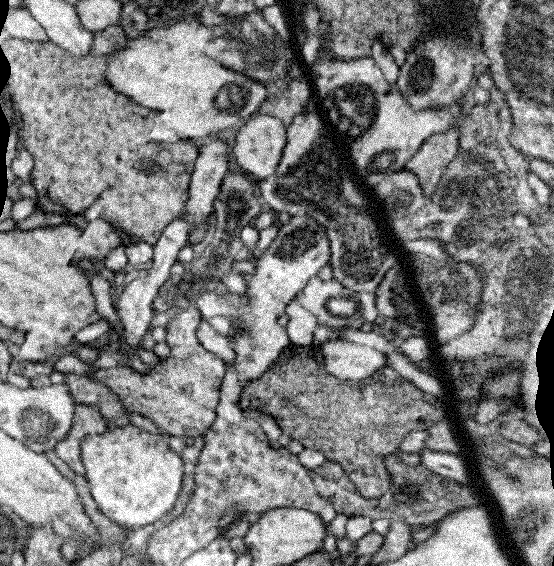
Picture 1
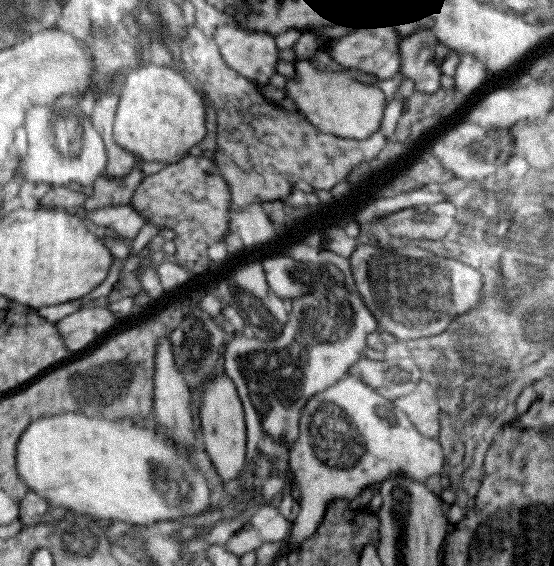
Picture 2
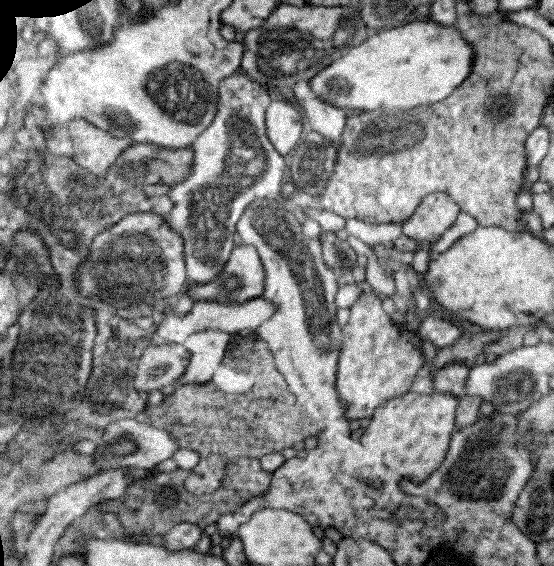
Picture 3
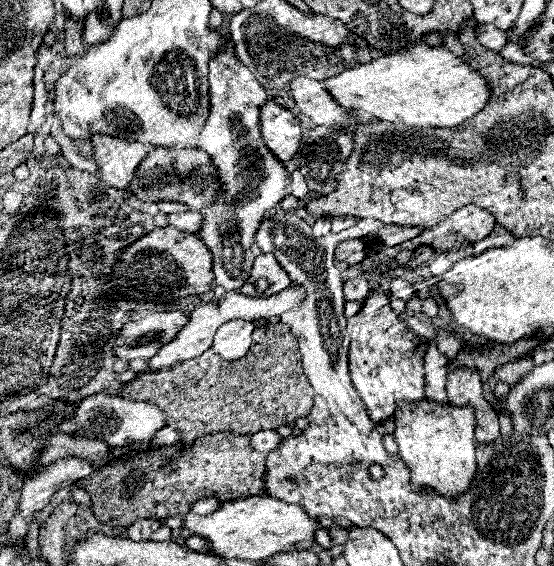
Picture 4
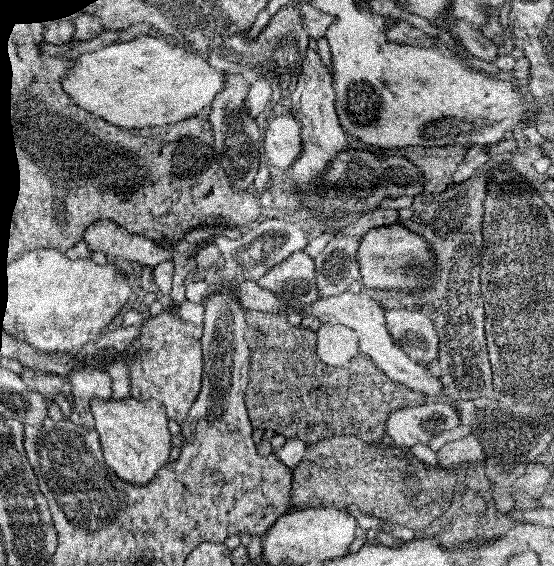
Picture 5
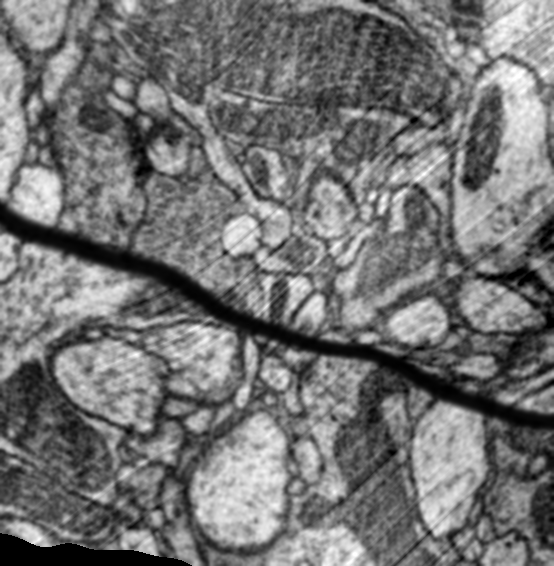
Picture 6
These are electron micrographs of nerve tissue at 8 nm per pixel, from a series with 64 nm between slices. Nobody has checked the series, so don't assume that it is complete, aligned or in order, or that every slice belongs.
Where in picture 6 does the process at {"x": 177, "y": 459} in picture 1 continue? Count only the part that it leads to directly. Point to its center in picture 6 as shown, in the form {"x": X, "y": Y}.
{"x": 110, "y": 381}

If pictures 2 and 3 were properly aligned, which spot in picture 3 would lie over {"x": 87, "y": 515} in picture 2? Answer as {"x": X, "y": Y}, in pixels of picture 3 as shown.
{"x": 389, "y": 28}

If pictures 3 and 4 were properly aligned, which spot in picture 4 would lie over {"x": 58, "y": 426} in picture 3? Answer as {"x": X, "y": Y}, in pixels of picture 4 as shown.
{"x": 22, "y": 406}

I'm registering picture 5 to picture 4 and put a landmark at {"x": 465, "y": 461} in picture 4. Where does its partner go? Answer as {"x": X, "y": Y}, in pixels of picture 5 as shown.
{"x": 112, "y": 456}

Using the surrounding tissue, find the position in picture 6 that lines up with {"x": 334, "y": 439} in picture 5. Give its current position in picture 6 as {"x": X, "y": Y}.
{"x": 140, "y": 217}

